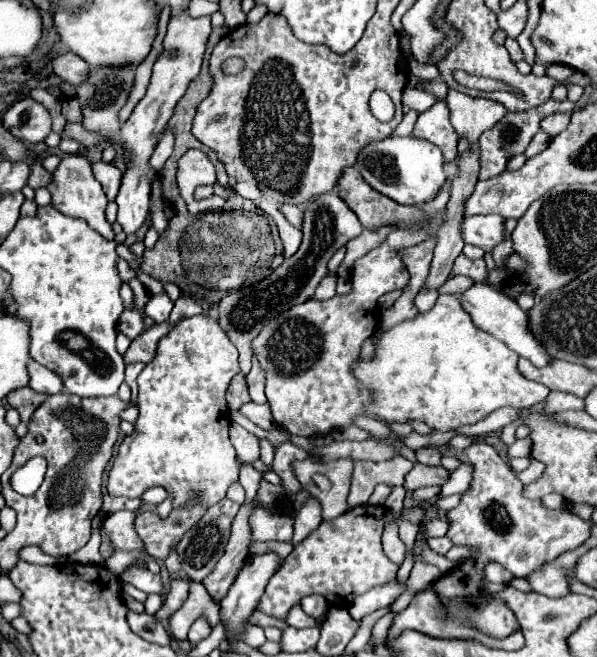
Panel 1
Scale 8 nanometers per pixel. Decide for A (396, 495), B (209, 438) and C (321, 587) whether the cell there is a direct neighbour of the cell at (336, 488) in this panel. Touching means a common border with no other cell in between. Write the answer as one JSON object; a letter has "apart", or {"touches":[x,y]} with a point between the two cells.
{"A":"apart","B":"apart","C":{"touches":[336,517]}}

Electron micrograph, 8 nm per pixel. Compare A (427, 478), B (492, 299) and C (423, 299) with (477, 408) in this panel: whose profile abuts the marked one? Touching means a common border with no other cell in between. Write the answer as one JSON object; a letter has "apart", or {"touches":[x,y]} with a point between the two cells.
{"A":"apart","B":{"touches":[483,330]},"C":{"touches":[433,305]}}

